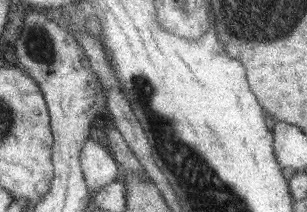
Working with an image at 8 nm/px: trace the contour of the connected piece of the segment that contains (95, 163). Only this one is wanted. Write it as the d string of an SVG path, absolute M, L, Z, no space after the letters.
M87 141L83 149L83 171L87 177L89 191L97 195L101 189L113 185L119 175L119 161L111 155L113 151L99 145L97 141Z

